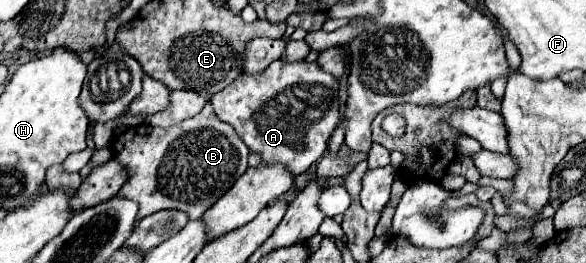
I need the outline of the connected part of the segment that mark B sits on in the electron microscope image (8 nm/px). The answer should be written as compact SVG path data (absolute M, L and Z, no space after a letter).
M207 102L197 116L171 128L155 128L147 122L127 128L111 140L111 154L127 170L127 180L117 194L139 202L137 220L159 210L181 210L197 220L247 170L249 150L233 126L219 122Z

